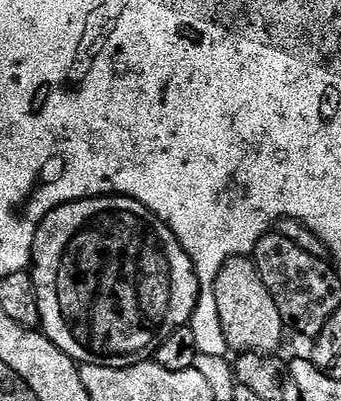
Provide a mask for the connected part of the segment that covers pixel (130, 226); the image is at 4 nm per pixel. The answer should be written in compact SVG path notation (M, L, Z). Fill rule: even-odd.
M87 197L83 201L70 201L61 207L57 207L39 225L39 230L33 243L31 252L31 264L29 272L33 283L37 287L37 303L41 307L41 319L39 320L42 332L53 342L65 355L69 355L80 366L100 365L101 367L129 367L142 361L154 358L155 352L161 347L161 343L167 338L169 325L171 329L180 329L188 324L195 310L199 284L195 268L190 255L181 247L181 243L169 231L157 215L153 215L141 203L137 203L133 197Z

